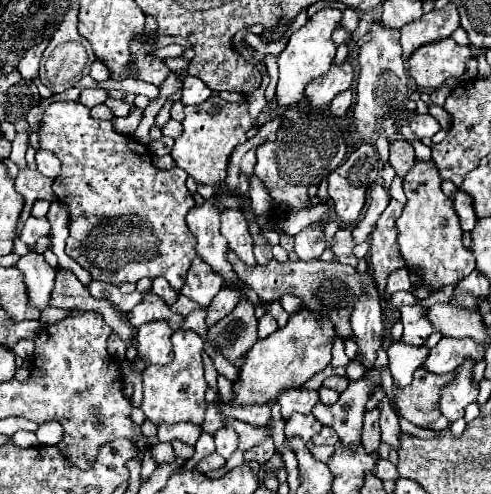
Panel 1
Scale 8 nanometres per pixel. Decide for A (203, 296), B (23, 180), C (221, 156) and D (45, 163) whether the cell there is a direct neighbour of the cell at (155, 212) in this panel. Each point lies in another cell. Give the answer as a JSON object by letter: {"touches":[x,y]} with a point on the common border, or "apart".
{"A":{"touches":[186,274]},"B":{"touches":[52,189]},"C":{"touches":[182,170]},"D":{"touches":[57,157]}}

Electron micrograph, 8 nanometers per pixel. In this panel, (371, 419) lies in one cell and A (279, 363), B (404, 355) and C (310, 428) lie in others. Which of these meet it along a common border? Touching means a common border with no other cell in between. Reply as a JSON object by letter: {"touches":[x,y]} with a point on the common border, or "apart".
{"A":"apart","B":"apart","C":"apart"}

